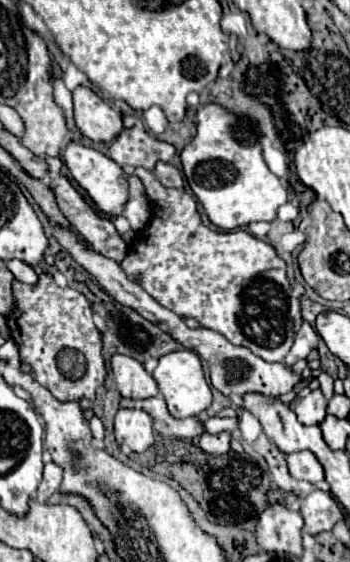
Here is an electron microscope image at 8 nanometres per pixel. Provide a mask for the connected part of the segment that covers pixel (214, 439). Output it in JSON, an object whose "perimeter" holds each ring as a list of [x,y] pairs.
{"perimeter":[[[219,432],[219,434],[203,434],[199,438],[199,446],[207,454],[227,454],[231,450],[231,434]]]}

